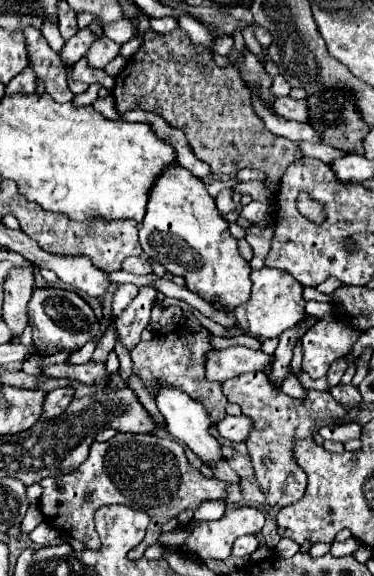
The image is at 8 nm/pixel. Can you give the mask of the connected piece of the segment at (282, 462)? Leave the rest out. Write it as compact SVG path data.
M248 372L244 376L236 376L232 380L226 380L222 384L224 396L228 402L234 402L242 408L242 414L252 420L252 430L246 440L248 454L252 458L252 466L256 472L256 480L266 494L270 504L288 506L300 496L304 496L304 484L306 476L296 468L296 462L292 460L292 440L294 438L312 438L320 426L334 424L334 416L342 416L348 422L358 414L358 408L344 410L330 392L318 392L308 390L304 400L294 400L286 396L282 390L276 390L268 384L268 378L262 372Z

